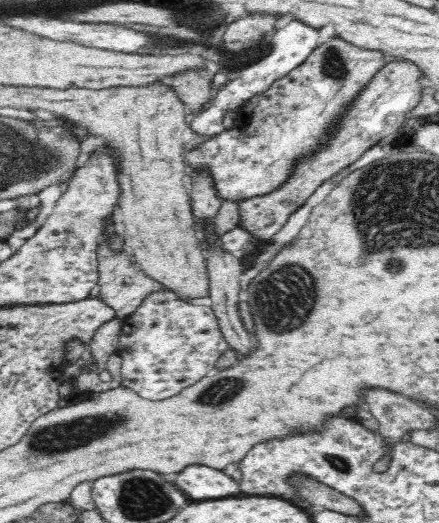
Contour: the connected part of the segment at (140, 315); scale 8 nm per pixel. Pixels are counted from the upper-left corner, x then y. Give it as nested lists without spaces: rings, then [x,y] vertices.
[[[171,291],[151,292],[137,310],[122,322],[117,352],[122,358],[120,368],[122,385],[146,400],[166,400],[215,371],[215,362],[227,348],[228,343],[211,307],[193,305],[189,301],[177,298]]]

